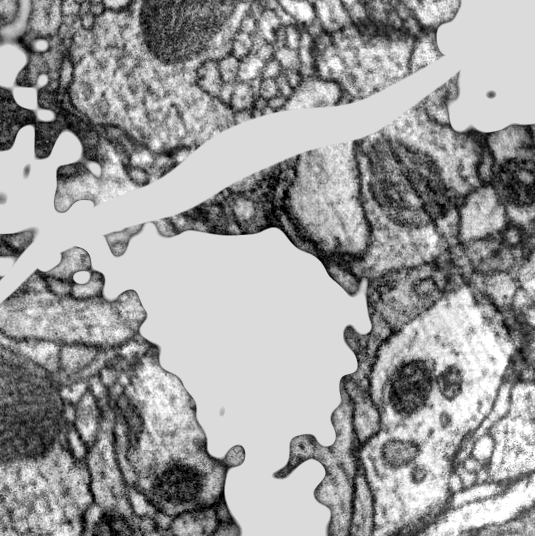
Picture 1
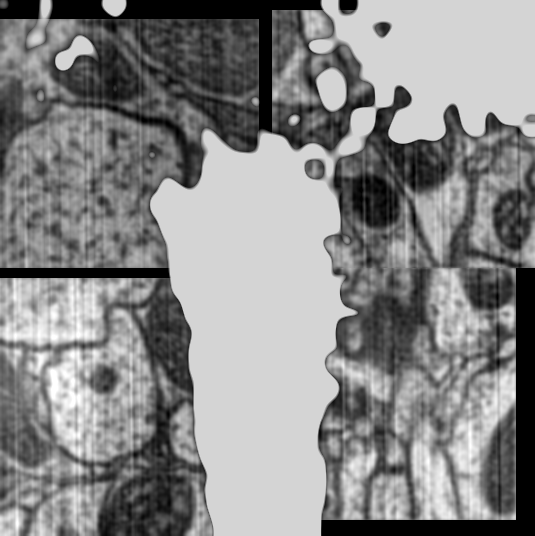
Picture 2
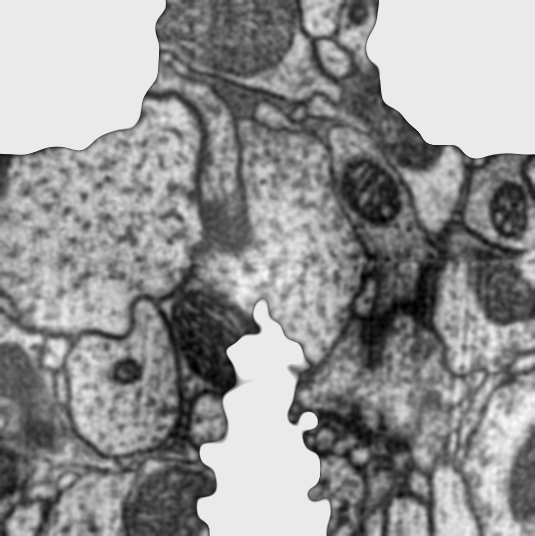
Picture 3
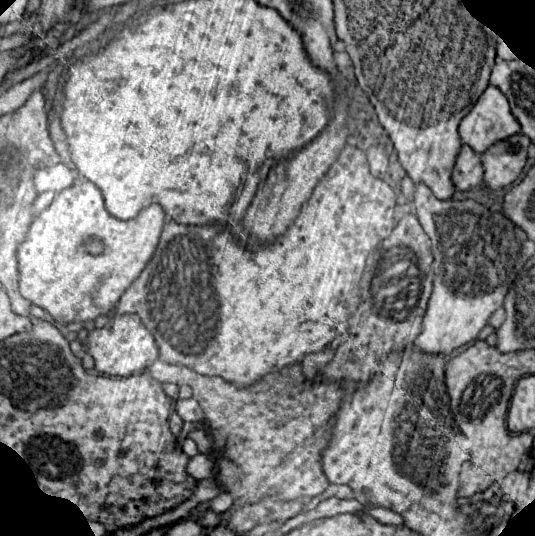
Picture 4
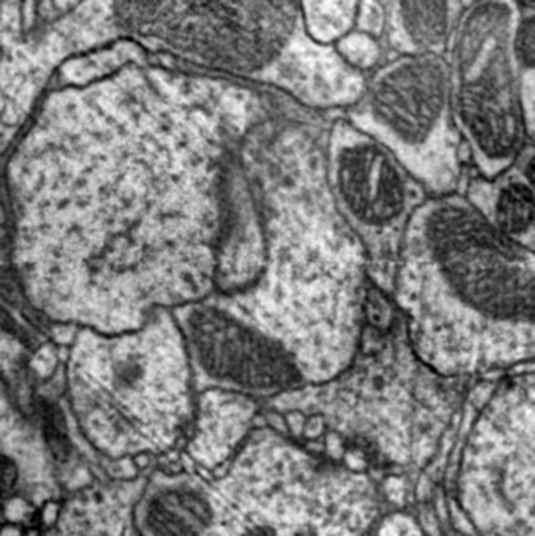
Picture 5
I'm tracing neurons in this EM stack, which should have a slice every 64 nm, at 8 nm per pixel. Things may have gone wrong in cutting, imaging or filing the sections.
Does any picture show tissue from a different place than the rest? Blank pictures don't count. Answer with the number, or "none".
1

